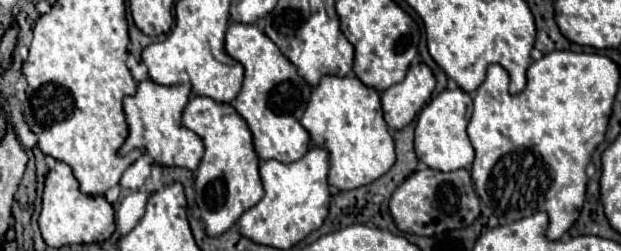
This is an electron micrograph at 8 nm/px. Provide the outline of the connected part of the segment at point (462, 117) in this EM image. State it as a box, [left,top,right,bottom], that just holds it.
[415,89,473,171]

